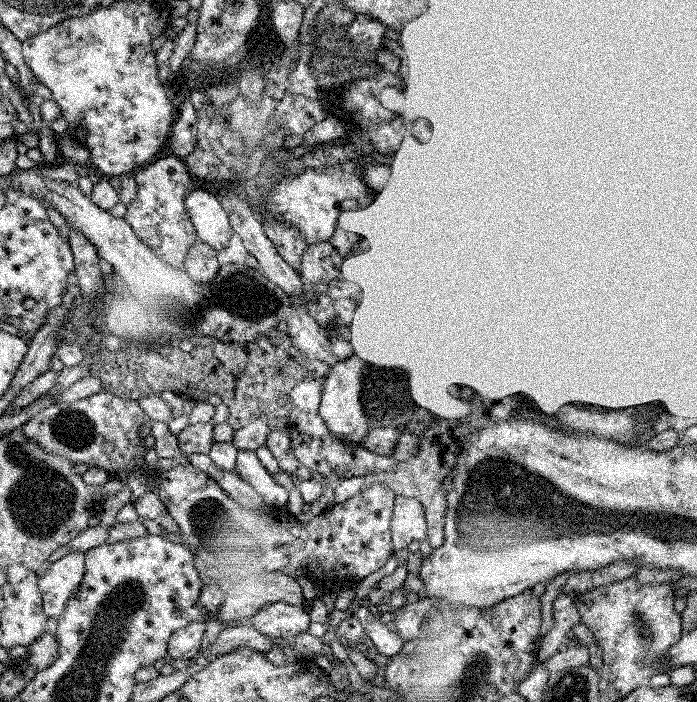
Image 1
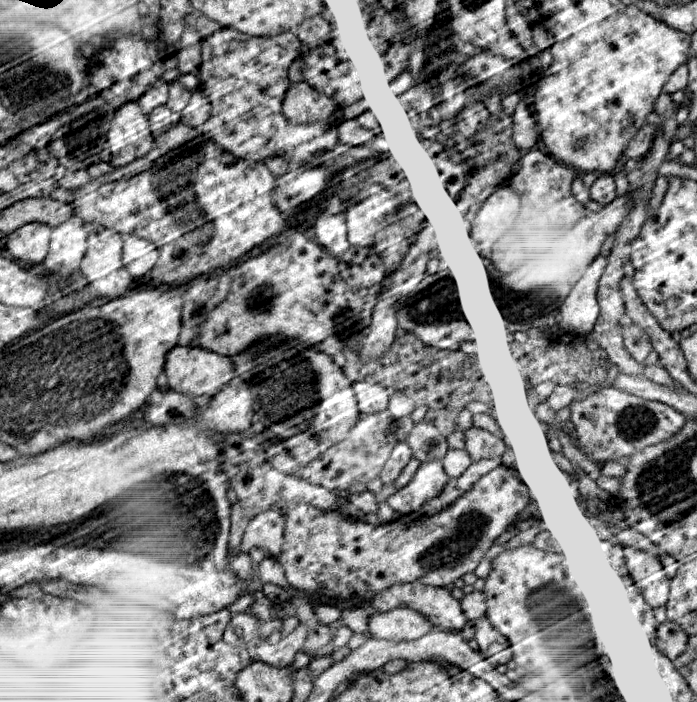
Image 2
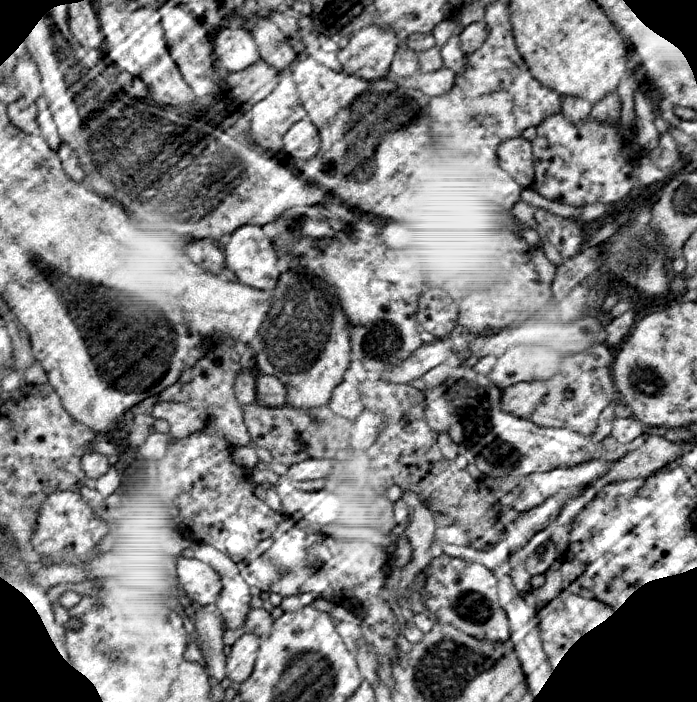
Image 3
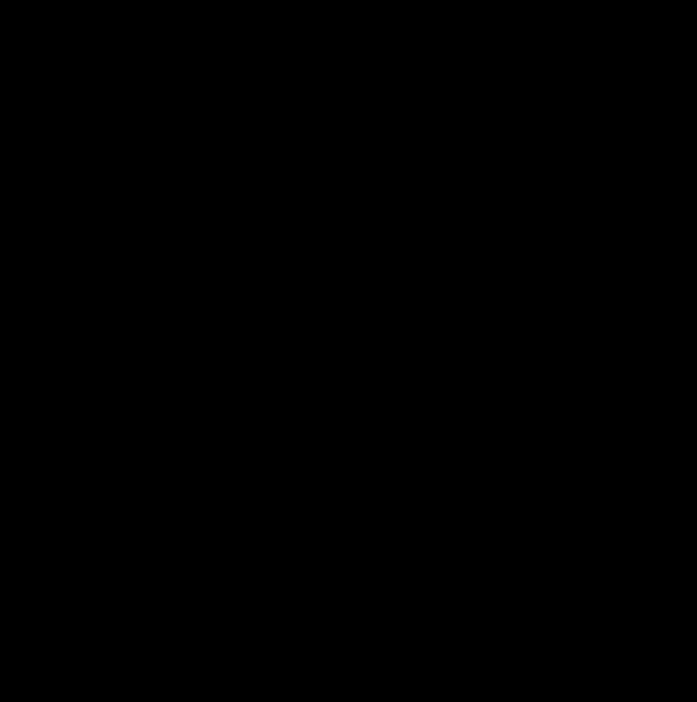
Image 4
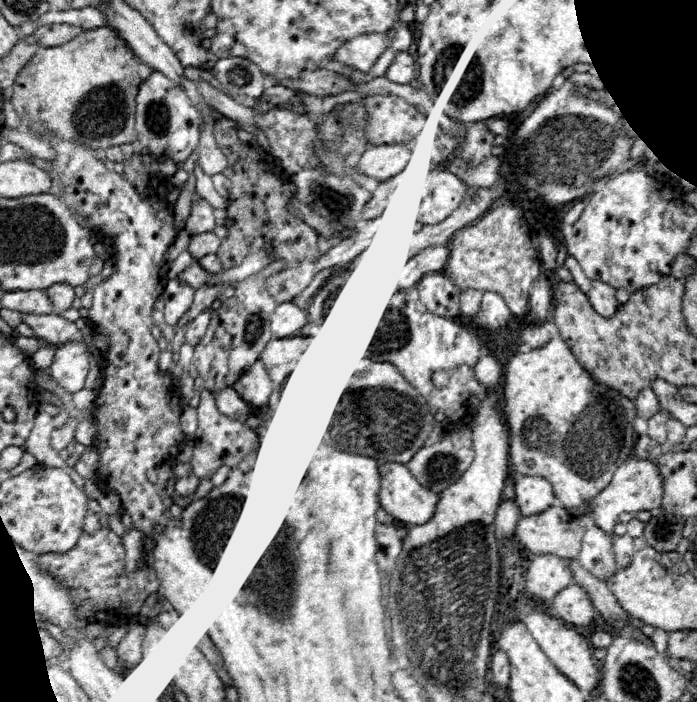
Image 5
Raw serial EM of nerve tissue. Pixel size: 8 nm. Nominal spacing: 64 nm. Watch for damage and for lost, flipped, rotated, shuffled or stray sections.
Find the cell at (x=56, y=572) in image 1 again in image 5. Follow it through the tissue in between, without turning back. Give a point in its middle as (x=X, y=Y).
(x=15, y=179)

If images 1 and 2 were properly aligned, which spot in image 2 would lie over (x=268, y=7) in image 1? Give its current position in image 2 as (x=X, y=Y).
(x=439, y=2)

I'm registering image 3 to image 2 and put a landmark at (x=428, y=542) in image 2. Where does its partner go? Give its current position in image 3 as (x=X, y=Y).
(x=275, y=544)

